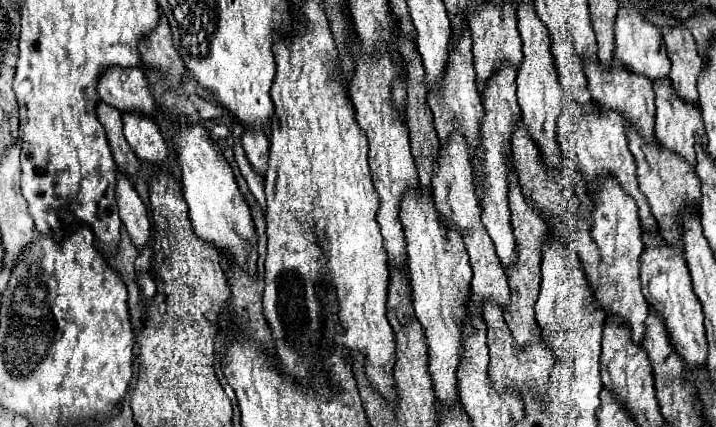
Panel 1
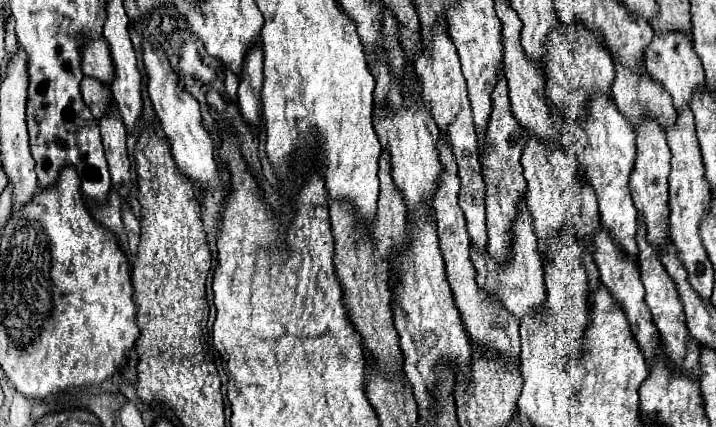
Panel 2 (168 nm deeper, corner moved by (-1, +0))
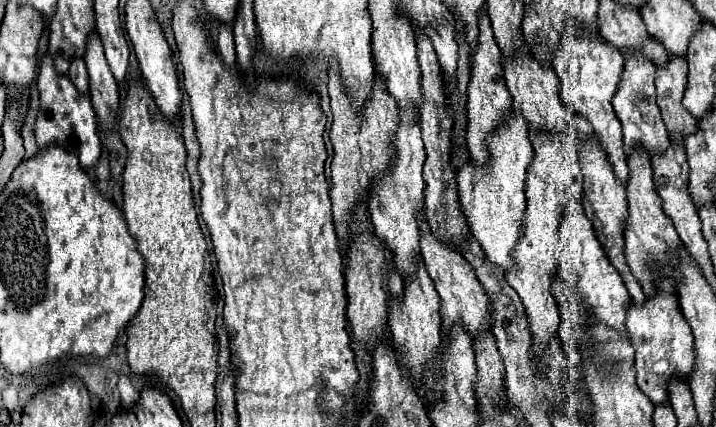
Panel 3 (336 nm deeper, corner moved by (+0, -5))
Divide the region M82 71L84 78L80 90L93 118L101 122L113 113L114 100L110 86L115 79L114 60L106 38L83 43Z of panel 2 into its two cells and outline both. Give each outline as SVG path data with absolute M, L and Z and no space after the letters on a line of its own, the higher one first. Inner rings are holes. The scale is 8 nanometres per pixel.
M106 38L83 43L82 71L85 76L98 79L104 85L111 85L115 79L114 60Z
M84 76L80 82L80 90L84 103L86 103L93 118L101 122L103 118L110 117L113 113L114 100L110 86L104 85L98 79Z

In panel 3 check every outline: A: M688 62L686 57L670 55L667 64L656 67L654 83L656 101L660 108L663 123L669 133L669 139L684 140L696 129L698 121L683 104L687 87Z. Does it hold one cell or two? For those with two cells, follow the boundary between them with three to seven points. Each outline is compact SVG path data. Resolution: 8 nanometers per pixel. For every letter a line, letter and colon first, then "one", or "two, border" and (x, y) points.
A: one

